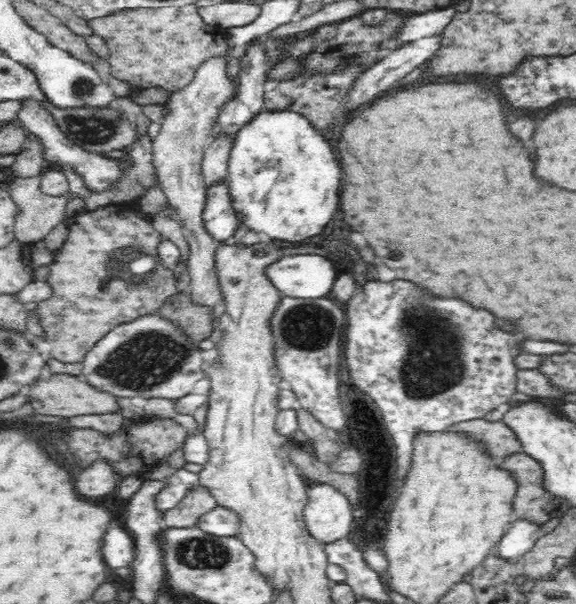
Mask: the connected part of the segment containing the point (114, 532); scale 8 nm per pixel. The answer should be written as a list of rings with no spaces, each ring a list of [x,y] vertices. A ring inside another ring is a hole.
[[[110,527],[103,537],[102,553],[108,567],[131,567],[135,542],[126,527]]]

